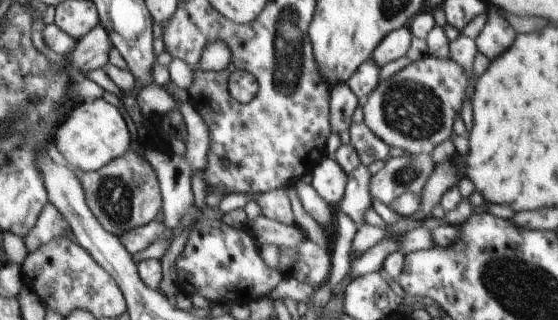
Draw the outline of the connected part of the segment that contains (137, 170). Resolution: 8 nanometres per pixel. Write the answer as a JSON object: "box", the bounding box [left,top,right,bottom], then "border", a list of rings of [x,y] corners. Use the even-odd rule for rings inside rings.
{"box":[82,150,161,238],"border":[[[127,150],[123,156],[115,158],[97,171],[85,172],[82,186],[86,202],[91,212],[95,214],[95,218],[107,232],[117,235],[118,238],[127,230],[133,230],[141,224],[149,224],[151,220],[156,220],[155,216],[161,210],[157,173],[145,157],[137,156],[133,150]],[[135,174],[140,174],[145,178],[143,186],[133,185],[132,178],[135,178]]]}

